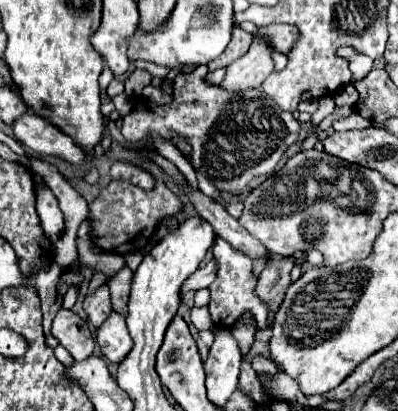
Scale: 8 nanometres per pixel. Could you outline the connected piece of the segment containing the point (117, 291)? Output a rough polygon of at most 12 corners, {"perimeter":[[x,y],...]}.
{"perimeter":[[123,266],[107,282],[113,310],[125,314],[133,272]]}

